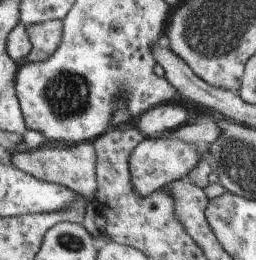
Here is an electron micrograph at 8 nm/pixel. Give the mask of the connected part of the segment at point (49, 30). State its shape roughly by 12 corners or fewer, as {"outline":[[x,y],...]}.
{"outline":[[61,21],[26,24],[25,62],[46,60],[61,39]]}

